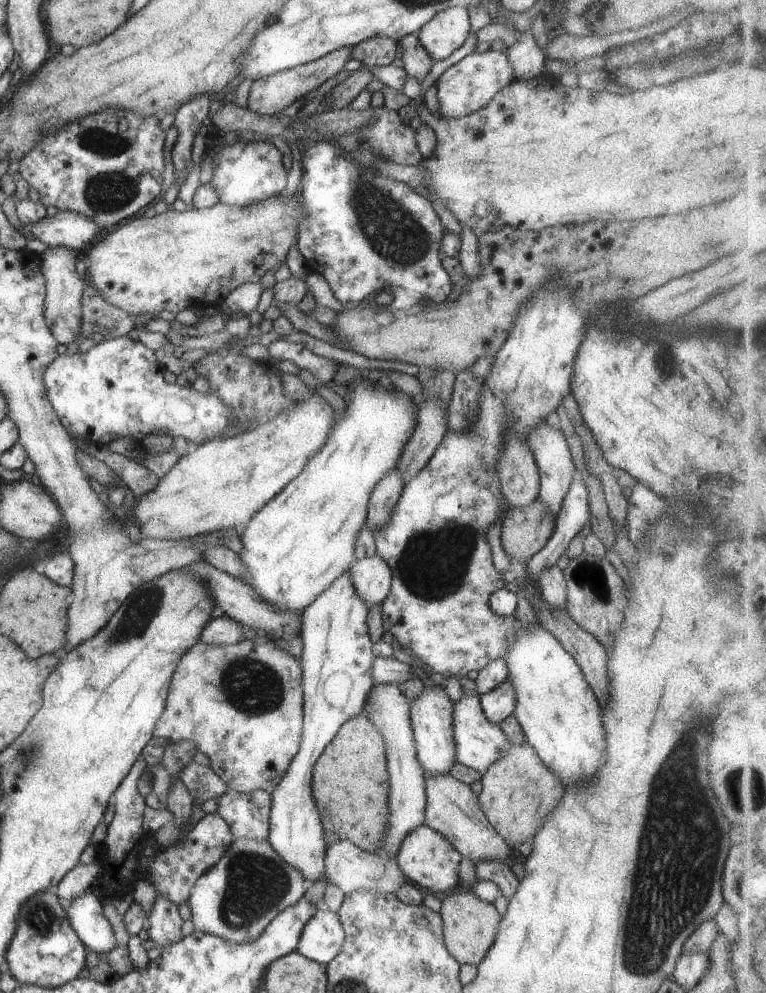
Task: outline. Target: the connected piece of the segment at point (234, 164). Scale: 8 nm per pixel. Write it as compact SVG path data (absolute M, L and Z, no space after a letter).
M214 129L206 131L208 138L206 153L213 158L215 171L211 183L218 191L219 200L227 205L248 205L266 200L268 197L284 193L286 188L286 168L282 164L283 154L268 141L240 141L226 144L223 136Z

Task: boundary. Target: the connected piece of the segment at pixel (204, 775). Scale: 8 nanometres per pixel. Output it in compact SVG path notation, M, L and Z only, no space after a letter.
M192 761L179 774L182 784L195 800L205 801L222 796L227 784L209 767Z

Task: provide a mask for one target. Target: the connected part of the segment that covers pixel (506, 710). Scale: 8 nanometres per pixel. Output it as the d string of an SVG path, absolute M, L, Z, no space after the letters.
M508 676L494 690L479 696L484 714L499 725L512 715L517 705L517 692Z

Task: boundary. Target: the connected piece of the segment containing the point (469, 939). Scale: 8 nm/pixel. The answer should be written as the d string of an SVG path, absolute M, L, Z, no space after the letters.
M456 888L444 898L440 910L443 939L448 952L461 964L477 967L494 942L501 916L492 903L480 900L470 889Z

